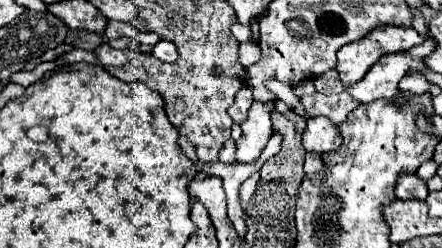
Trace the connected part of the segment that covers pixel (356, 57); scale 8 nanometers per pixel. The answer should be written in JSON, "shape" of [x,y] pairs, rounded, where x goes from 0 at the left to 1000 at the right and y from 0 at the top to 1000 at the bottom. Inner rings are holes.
{"shape":[[[864,101],[846,117],[842,141],[828,141],[805,173],[778,181],[765,206],[760,254],[774,343],[787,351],[796,335],[810,335],[864,222],[923,206],[950,173],[959,173],[959,149],[946,141],[937,117]]]}

